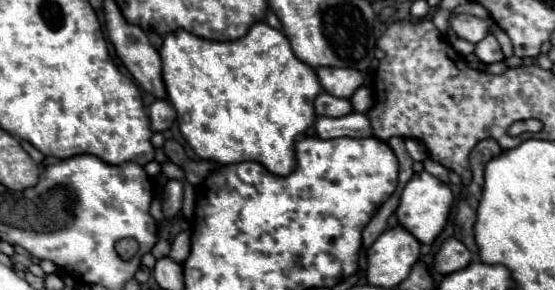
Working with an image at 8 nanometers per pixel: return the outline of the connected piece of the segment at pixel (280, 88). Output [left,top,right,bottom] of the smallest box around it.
[159,21,321,175]

